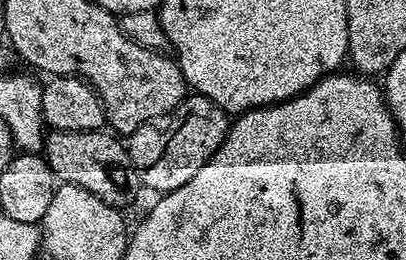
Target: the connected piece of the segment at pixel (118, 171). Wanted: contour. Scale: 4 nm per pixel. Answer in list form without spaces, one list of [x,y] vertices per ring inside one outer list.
[[[50,130],[45,137],[43,154],[49,162],[50,169],[61,183],[79,185],[79,189],[95,193],[95,197],[107,201],[112,207],[128,208],[128,203],[136,197],[137,191],[139,192],[137,171],[129,156],[128,146],[108,130]]]

